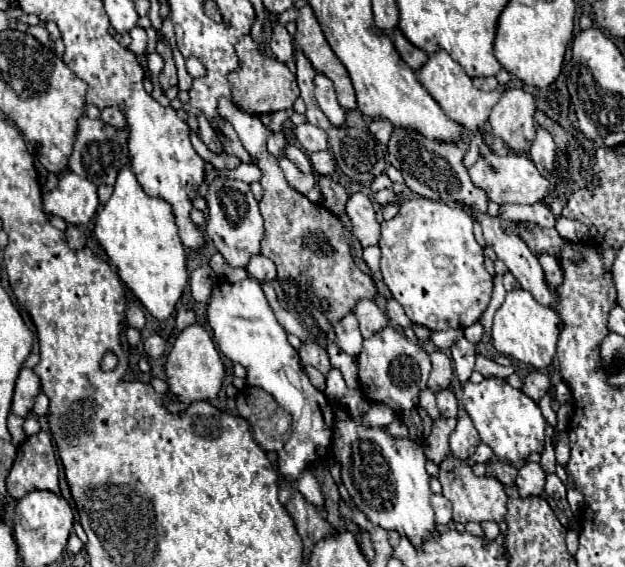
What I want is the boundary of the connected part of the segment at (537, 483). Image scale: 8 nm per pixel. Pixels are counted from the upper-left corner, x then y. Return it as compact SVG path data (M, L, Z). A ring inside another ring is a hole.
M525 463L517 475L517 489L521 497L543 495L545 489L545 473L539 463Z

